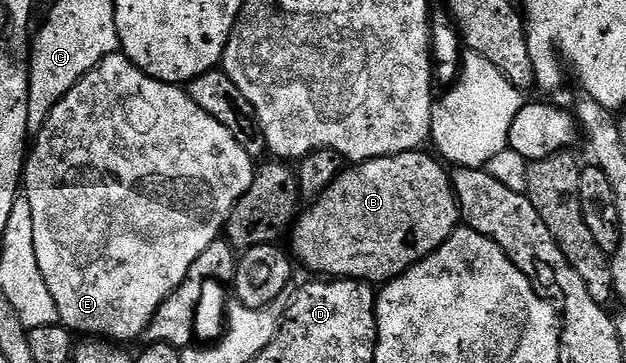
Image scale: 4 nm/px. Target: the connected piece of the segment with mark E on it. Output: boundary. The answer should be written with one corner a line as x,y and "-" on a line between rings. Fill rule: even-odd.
121,52
109,54
104,61
96,68
88,71
64,95
60,100
60,104
56,104
56,108
52,108
52,112
48,116
44,128
37,134
35,142
38,143
35,146
33,143
29,147
28,157
24,163
24,196
28,200
28,204
32,204
32,236
36,240
36,260
40,263
40,272
44,272
44,284
48,284
48,292
52,292
52,300
56,300
56,308
58,309
61,325
65,326
71,332
79,330
82,336
97,336
99,339
109,340
115,344
128,344
126,342
132,341
133,338
141,339
146,333
148,324
156,316
160,304
164,304
164,300
168,300
170,293
182,283
184,276
188,276
188,268
192,268
192,264
196,264
196,260
200,260
200,256
204,252
204,248
208,248
208,244
219,241
220,235
225,231
226,221
236,204
236,200
240,200
240,196
244,196
244,192
248,192
248,188
254,183
255,159
250,158
248,152
244,152
244,148
240,148
240,144
236,144
236,139
228,133
228,128
224,128
224,124
220,124
220,120
212,120
212,116
208,116
208,112
204,112
204,108
200,108
200,104
193,102
189,93
181,85
149,78
139,66
133,66
126,59
126,55

